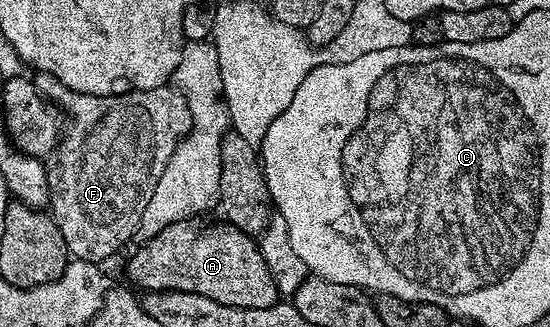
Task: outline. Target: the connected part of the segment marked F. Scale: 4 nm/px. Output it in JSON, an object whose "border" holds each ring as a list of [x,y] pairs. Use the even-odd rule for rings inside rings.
{"border":[[[37,73],[34,81],[42,97],[60,107],[66,115],[66,133],[56,145],[47,167],[50,213],[73,259],[104,264],[111,254],[118,253],[128,241],[133,241],[138,220],[142,220],[142,212],[150,196],[154,196],[154,188],[170,156],[192,127],[192,113],[182,92],[172,84],[153,90],[132,90],[129,94],[94,96],[74,92],[66,88],[62,80],[49,74]]]}

